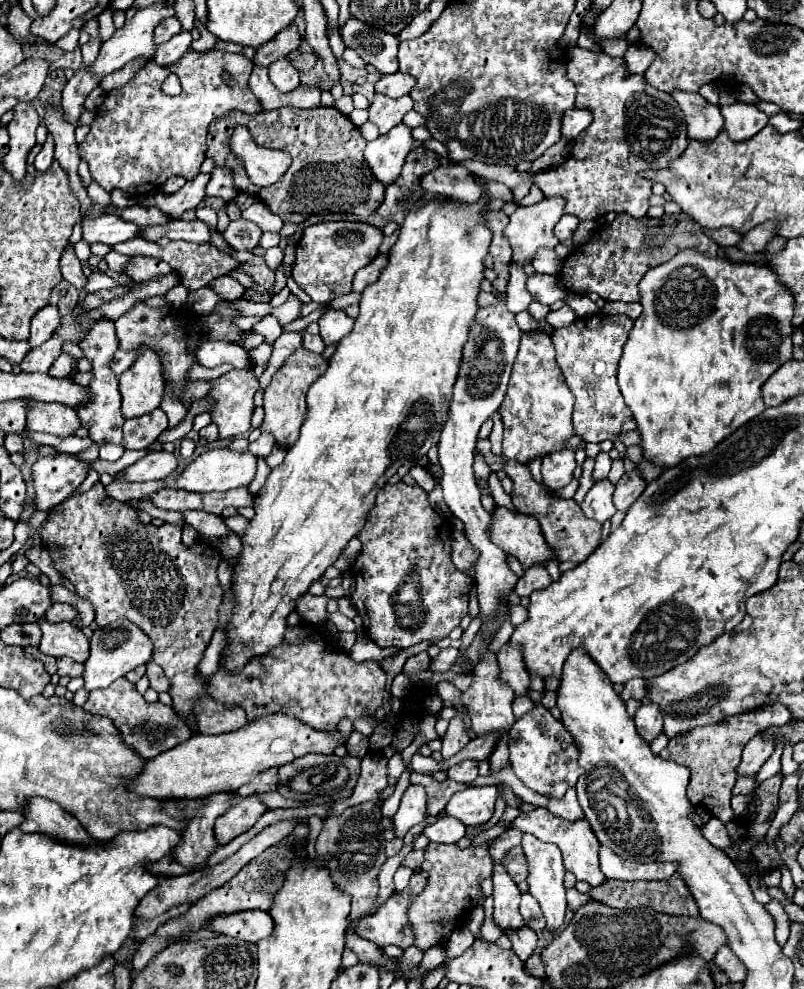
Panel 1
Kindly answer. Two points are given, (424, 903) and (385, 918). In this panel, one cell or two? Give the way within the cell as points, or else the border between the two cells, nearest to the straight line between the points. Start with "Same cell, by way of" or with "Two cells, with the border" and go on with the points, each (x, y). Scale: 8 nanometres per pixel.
Two cells, with the border (413, 946), (413, 931), (408, 919), (407, 912), (409, 909), (409, 904), (422, 892), (422, 889), (424, 889), (425, 884), (427, 883), (427, 879)

